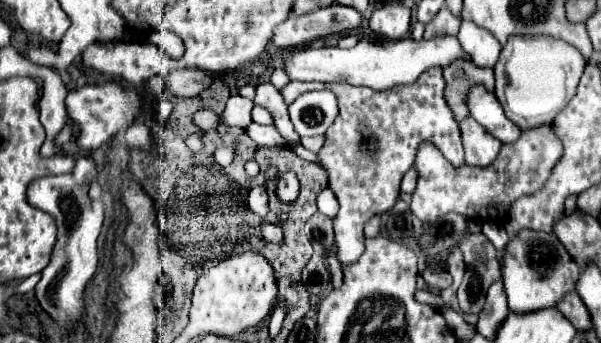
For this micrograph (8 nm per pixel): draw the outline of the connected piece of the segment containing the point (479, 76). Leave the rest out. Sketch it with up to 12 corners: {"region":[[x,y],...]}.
{"region":[[470,60],[444,66],[446,100],[460,122],[468,84],[494,88],[494,70]]}

